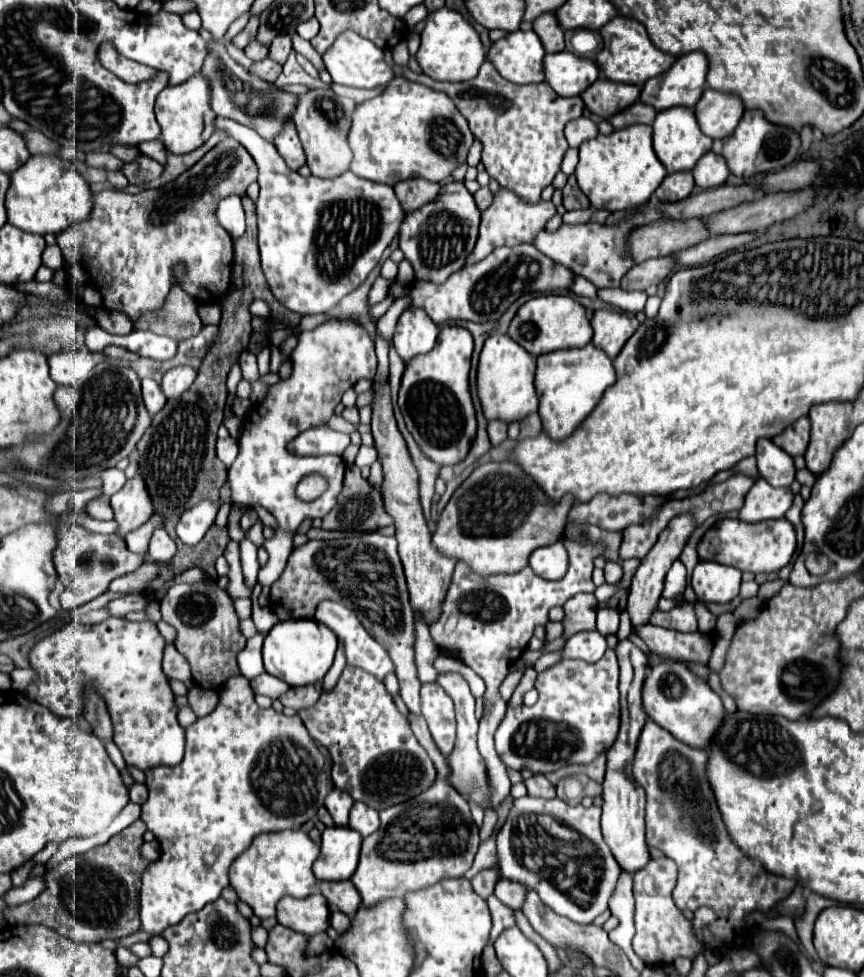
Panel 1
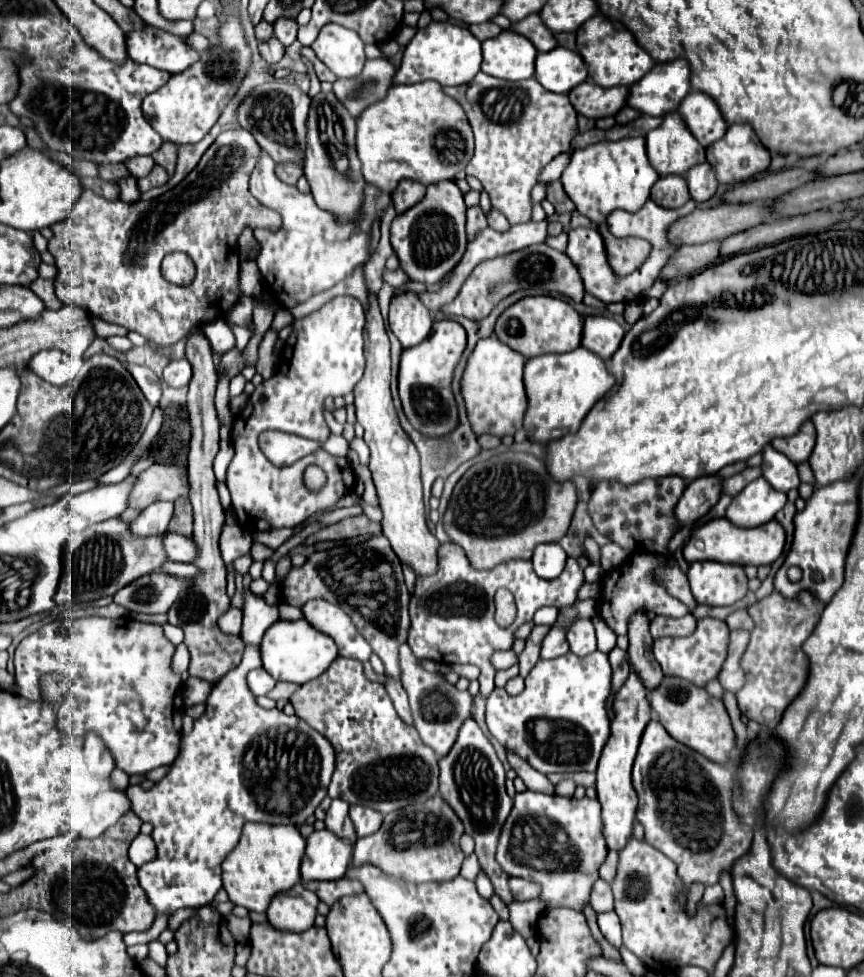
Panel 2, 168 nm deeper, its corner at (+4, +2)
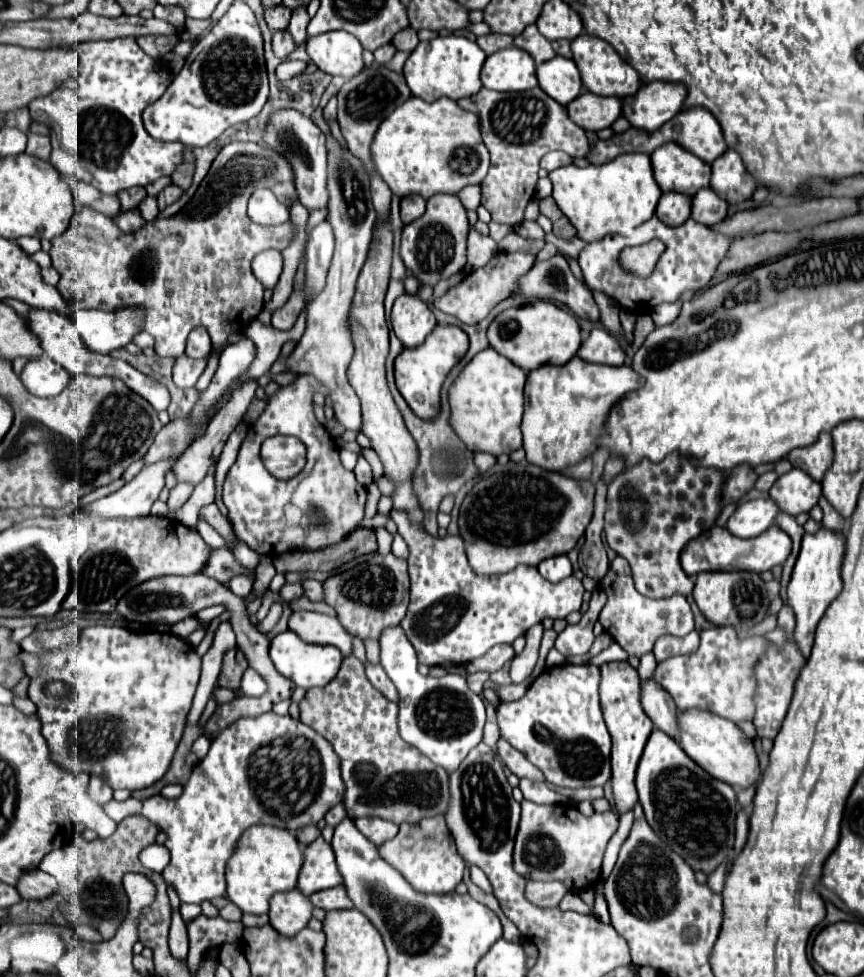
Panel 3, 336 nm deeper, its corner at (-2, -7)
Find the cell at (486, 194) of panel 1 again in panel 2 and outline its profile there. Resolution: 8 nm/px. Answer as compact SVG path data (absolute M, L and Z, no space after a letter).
M480 206L476 208L470 208L468 214L466 214L466 236L468 236L468 242L472 242L480 230L484 230L488 224L486 224L486 216L482 214Z

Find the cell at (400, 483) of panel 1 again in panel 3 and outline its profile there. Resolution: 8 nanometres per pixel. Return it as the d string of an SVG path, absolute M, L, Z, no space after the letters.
M390 217L378 229L374 229L374 239L370 245L368 259L360 271L356 283L356 295L350 307L350 321L352 321L352 335L354 335L354 357L348 367L348 381L356 395L362 401L362 433L370 439L372 449L378 453L384 465L384 477L394 483L392 493L392 509L402 511L412 519L412 523L422 525L424 511L420 501L416 499L416 491L412 489L412 473L416 471L416 441L408 433L400 411L392 399L386 381L386 357L390 349L388 341L388 325L384 317L384 295L388 289L390 279L390 263L392 263L392 231L390 231Z

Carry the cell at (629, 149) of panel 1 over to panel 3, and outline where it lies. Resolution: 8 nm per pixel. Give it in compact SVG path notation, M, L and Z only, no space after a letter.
M624 153L602 165L564 165L550 175L554 185L552 197L562 213L572 221L578 235L592 243L608 233L622 233L634 229L654 215L662 189L654 181L650 157L646 153Z

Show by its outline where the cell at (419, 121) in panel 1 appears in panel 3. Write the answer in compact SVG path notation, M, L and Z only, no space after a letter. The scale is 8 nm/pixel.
M410 97L396 107L392 115L380 123L370 155L376 173L380 173L398 197L418 193L430 199L436 193L458 193L466 185L480 183L490 165L488 149L480 137L478 117L446 97L432 103Z

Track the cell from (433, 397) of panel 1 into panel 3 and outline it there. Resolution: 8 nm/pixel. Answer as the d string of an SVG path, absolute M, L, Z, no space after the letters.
M436 325L428 341L424 341L416 349L404 349L394 365L396 375L396 387L406 399L408 407L424 421L436 419L436 413L440 413L440 391L444 385L444 379L448 373L460 363L460 359L468 351L468 335L456 327L456 325Z

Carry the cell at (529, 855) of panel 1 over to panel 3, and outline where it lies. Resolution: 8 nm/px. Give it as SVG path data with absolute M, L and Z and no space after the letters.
M522 801L522 819L514 845L514 871L534 881L560 881L570 891L584 891L594 887L602 873L602 857L614 831L618 829L618 815L614 811L594 813L592 817L582 815L572 803L566 805L536 805Z

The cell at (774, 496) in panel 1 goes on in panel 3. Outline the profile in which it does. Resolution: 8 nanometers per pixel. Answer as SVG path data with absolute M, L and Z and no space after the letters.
M768 497L768 499L750 499L742 503L732 517L728 519L726 527L732 535L750 539L774 525L776 515L780 513L780 507Z

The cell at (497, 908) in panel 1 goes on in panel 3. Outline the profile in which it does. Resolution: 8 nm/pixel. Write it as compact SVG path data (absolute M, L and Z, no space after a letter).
M470 867L470 879L472 879L472 883L474 885L478 885L484 893L492 893L492 885L490 885L490 881L488 881L488 877L484 875L484 871L482 869L478 869L478 867Z

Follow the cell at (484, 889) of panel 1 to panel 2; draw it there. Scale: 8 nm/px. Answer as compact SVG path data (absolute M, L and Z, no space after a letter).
M472 854L472 856L468 856L468 858L464 860L462 870L460 870L460 876L464 876L466 880L474 880L474 878L478 876L478 872L480 872L480 864L478 864L476 856Z

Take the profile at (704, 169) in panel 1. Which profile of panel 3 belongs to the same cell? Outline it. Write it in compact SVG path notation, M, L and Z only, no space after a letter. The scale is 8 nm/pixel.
M700 189L700 193L696 193L692 197L692 219L704 225L714 225L718 221L722 221L726 217L728 211L728 203L724 199L720 199L714 189Z

